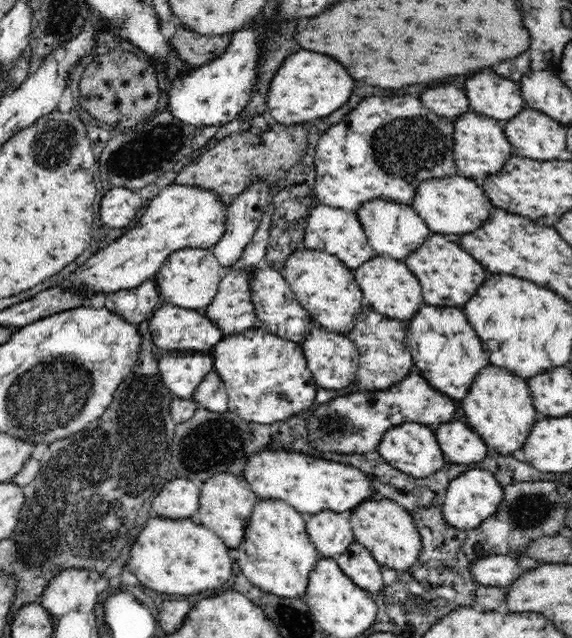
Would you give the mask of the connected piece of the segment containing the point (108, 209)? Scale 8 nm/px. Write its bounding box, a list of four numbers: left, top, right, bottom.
[99,188,142,228]

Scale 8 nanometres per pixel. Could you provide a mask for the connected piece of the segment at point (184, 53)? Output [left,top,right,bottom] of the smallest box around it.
[169,26,231,69]

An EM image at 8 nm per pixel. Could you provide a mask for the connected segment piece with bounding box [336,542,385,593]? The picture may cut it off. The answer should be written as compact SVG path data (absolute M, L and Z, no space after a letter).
M352 542L347 549L344 554L336 556L336 562L344 574L347 574L356 585L371 593L384 587L381 566L367 548L360 543Z

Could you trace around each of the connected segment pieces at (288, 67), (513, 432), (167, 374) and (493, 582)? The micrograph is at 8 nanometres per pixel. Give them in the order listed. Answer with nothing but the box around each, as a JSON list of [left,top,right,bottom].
[[267,50,352,125],[461,366,540,454],[158,351,214,398],[469,555,524,586]]

